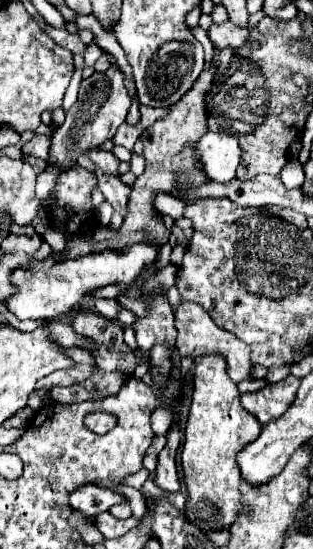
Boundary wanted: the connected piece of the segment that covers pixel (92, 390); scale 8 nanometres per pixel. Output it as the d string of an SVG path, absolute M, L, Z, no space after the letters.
M79 313L73 321L73 329L77 333L89 335L99 343L99 351L95 353L95 361L97 361L97 371L91 379L87 379L85 383L79 385L71 385L71 387L53 387L49 391L49 397L57 403L79 403L79 401L93 401L93 399L105 399L109 395L119 393L121 385L131 379L135 367L137 367L137 359L131 347L125 345L123 341L123 327L119 323L111 323L111 319L103 319L103 315L97 313Z

